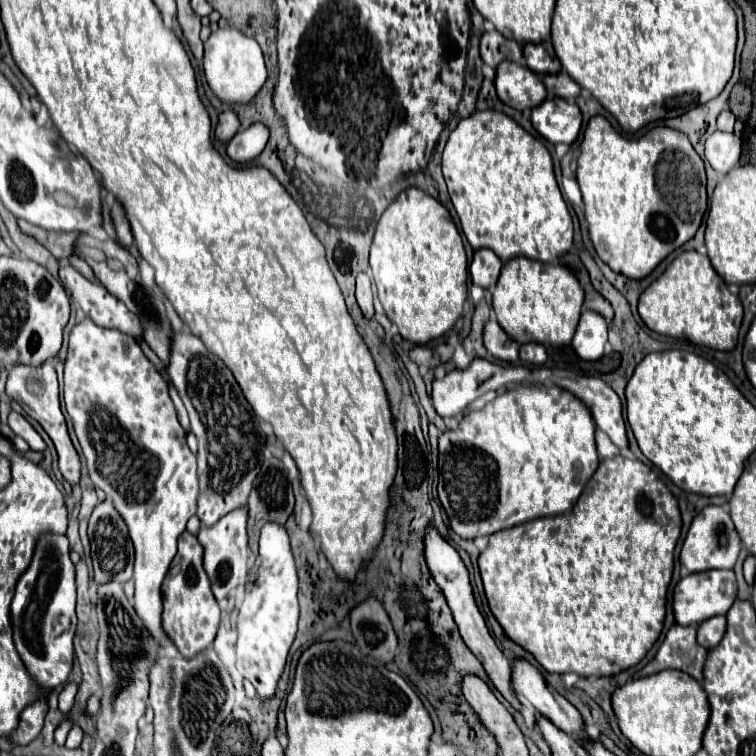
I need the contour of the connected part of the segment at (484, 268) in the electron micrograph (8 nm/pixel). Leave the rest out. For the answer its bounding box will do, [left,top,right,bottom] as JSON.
[469,248,501,288]

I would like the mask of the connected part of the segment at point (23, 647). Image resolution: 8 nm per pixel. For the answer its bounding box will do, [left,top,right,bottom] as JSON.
[11,532,75,692]

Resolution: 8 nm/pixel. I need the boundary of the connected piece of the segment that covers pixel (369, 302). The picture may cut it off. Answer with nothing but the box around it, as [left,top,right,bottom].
[355,274,373,318]

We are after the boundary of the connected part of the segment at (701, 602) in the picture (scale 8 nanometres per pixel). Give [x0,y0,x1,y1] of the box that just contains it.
[673,570,737,626]

